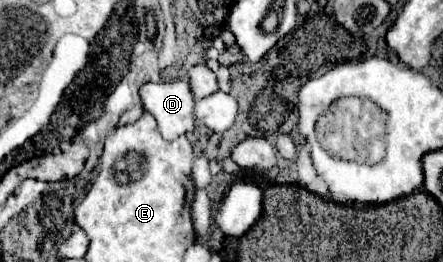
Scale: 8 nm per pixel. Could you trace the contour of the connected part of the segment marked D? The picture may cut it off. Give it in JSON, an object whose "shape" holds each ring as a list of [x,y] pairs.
{"shape":[[[187,79],[173,83],[145,83],[139,89],[143,109],[151,113],[165,141],[193,131],[193,93]]]}

